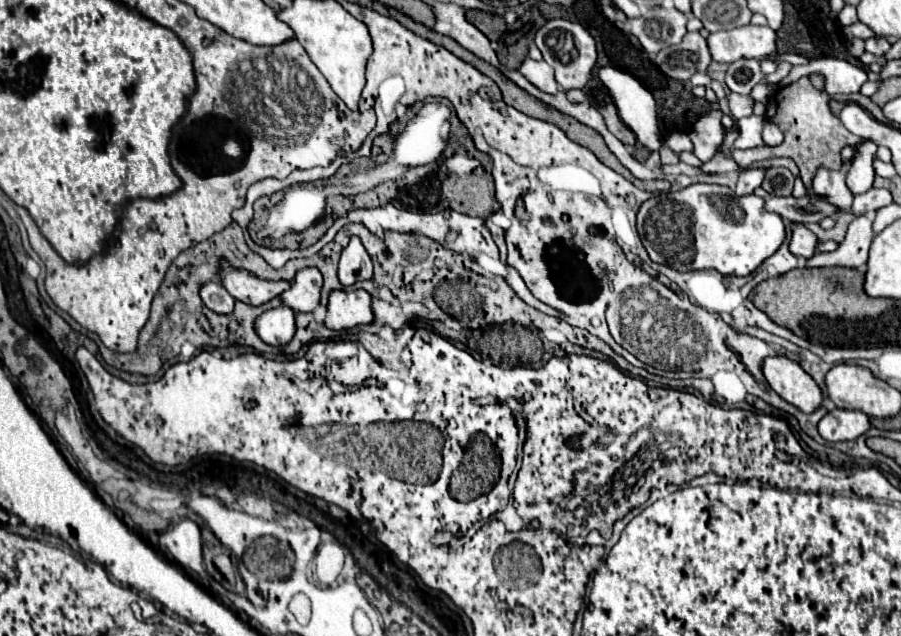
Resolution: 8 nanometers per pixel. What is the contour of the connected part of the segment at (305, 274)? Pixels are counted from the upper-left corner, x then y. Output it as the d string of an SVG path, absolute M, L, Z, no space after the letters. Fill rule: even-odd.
M301 269L295 273L295 279L287 291L279 295L279 299L291 307L295 313L313 311L319 305L323 277L317 269Z

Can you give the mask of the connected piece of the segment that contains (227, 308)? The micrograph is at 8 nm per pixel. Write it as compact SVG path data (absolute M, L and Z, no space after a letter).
M209 281L209 283L203 283L201 289L199 289L199 295L203 299L203 303L215 311L215 313L231 313L233 311L233 305L235 305L235 299L227 293L227 289L217 283L217 281Z

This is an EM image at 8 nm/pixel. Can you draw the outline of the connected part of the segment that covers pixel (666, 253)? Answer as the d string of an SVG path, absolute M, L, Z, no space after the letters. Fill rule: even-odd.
M695 183L675 193L661 193L645 201L637 213L637 229L641 241L655 263L669 265L677 271L715 269L723 275L751 275L765 259L769 259L785 241L785 221L777 213L765 209L765 199L757 195L739 197L733 189L721 185Z

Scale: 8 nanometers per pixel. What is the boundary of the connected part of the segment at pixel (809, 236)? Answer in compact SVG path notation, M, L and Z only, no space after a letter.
M793 225L793 237L791 237L791 253L803 259L811 259L817 253L817 235L813 231L809 231L803 225Z

